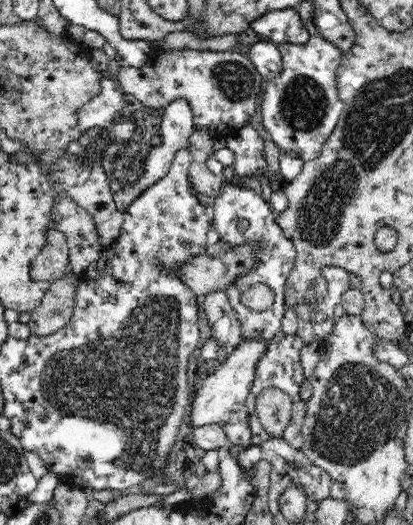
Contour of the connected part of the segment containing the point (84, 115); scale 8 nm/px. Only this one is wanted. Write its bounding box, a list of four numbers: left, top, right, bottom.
[77,69,128,131]

